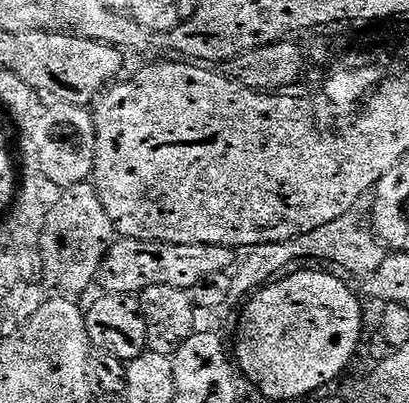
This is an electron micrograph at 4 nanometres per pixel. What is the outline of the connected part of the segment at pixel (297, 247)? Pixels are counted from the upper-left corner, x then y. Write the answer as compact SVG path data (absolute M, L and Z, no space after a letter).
M349 214L334 222L326 222L326 226L318 226L318 230L310 230L310 234L302 234L293 240L263 244L251 249L245 255L248 257L245 260L243 257L239 261L235 269L236 276L231 277L232 285L228 291L228 304L234 306L236 303L239 305L247 301L260 289L260 280L268 280L268 276L276 272L276 268L284 268L288 260L300 260L300 256L324 256L324 263L328 260L336 260L336 264L344 264L344 268L352 268L352 272L368 272L368 268L373 268L376 272L378 266L382 266L386 252L375 239L372 240L360 236L360 220L356 214Z

